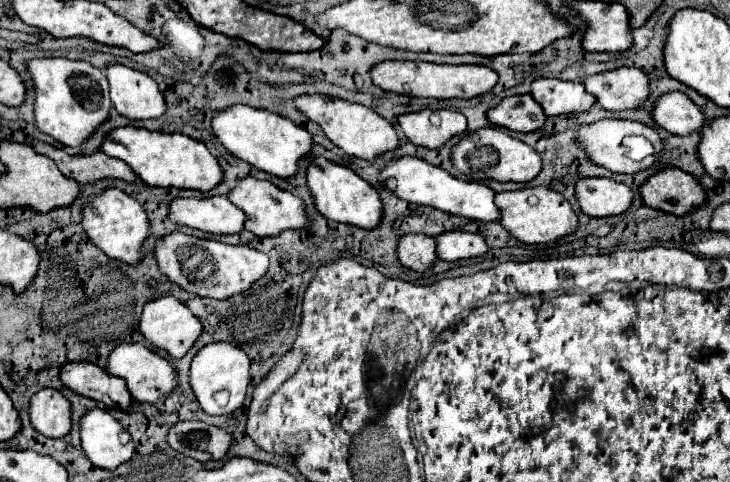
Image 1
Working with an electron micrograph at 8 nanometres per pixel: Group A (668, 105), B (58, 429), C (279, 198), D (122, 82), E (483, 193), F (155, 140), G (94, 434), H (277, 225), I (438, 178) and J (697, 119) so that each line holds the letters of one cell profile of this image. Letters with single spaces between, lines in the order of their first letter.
A J
B
C H
D
E I
F
G

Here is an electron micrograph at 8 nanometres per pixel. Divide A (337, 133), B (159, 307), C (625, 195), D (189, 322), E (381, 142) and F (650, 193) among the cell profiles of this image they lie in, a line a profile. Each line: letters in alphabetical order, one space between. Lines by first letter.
A E
B D
C
F

